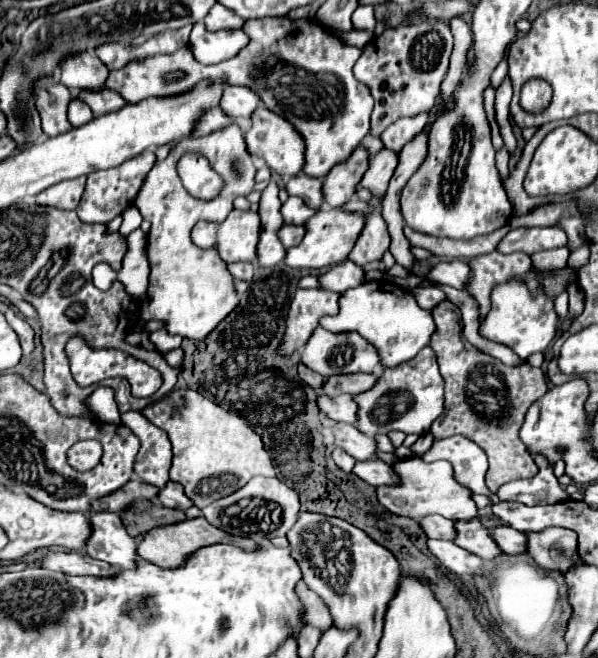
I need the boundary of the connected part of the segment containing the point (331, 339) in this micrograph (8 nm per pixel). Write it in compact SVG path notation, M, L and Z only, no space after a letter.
M317 327L305 345L301 361L309 369L325 377L337 375L337 373L359 373L359 371L371 373L379 365L379 353L371 343L367 343L357 333L331 333L331 331L325 331L323 327Z

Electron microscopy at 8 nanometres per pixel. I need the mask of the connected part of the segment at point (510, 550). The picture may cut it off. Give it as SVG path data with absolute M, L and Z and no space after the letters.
M497 527L491 531L493 539L507 555L523 555L527 553L527 535L513 527Z

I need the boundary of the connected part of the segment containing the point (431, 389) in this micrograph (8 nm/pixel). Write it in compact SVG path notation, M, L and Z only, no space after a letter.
M425 347L409 363L393 369L383 369L379 381L369 391L355 395L353 399L359 407L357 429L365 435L387 435L393 429L417 435L427 433L431 423L445 411L443 377L439 373L433 351Z

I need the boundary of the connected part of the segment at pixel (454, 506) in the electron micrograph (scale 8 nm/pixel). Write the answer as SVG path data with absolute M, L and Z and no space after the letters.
M403 459L393 467L399 477L401 485L397 487L377 487L377 497L379 503L389 509L395 515L411 517L411 519L421 519L425 515L443 515L453 521L469 521L477 517L477 505L473 501L473 493L469 487L457 483L453 475L453 465L449 461L435 461L435 463L425 463L423 459Z

